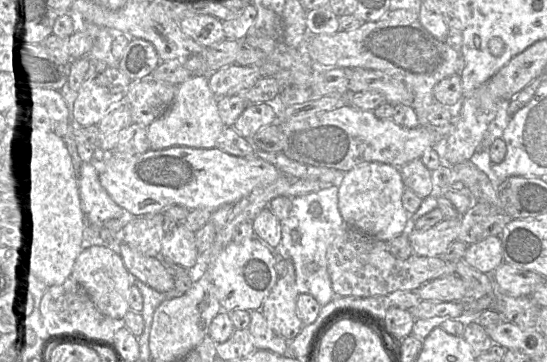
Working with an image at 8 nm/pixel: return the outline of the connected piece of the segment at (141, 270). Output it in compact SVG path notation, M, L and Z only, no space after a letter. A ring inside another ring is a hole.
M127 243L119 245L119 255L131 275L159 292L174 288L173 276L156 257L148 257Z

